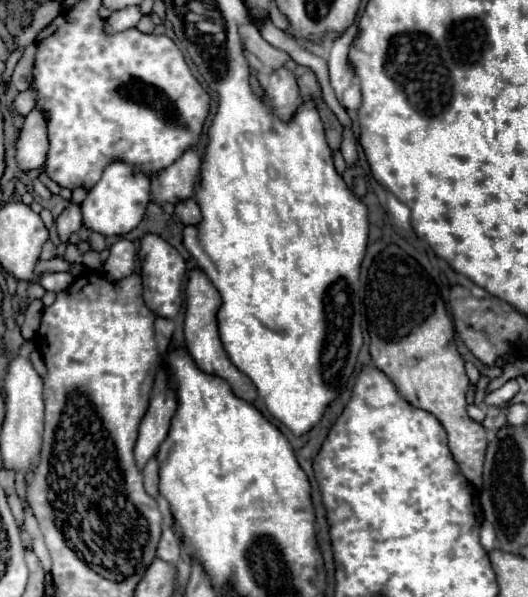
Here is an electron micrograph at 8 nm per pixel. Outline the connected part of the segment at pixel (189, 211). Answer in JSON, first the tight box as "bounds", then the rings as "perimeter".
{"bounds":[176,199,202,225],"perimeter":[[[186,199],[186,201],[180,201],[176,205],[176,217],[184,223],[184,225],[198,225],[202,221],[202,213],[200,213],[200,207],[194,199]]]}

